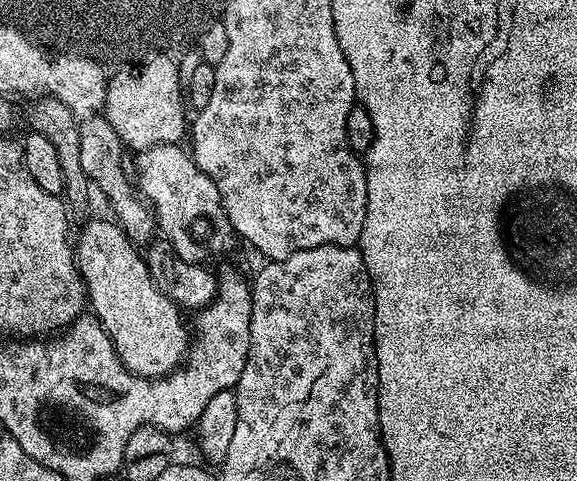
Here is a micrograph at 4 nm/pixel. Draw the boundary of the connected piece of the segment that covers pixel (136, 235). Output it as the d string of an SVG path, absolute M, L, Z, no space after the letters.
M101 113L91 114L81 119L78 127L80 132L80 160L86 169L86 177L110 201L114 209L113 217L116 219L123 232L135 244L146 244L155 237L156 221L153 209L130 187L126 179L126 154L127 147L123 146L120 136L108 124L108 120Z

